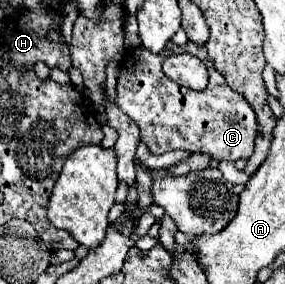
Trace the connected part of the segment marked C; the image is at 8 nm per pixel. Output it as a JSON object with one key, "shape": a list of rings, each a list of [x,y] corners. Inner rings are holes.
{"shape":[[[187,42],[185,46],[169,44],[165,48],[165,52],[161,52],[161,56],[153,56],[151,52],[145,52],[145,48],[129,50],[121,62],[121,72],[119,72],[119,80],[117,80],[117,104],[141,128],[141,140],[147,144],[151,154],[165,154],[169,150],[189,150],[189,152],[209,154],[217,160],[233,160],[233,162],[237,158],[249,158],[253,154],[253,140],[255,140],[255,132],[257,132],[257,120],[255,120],[253,108],[249,108],[249,104],[243,96],[237,96],[237,92],[233,92],[225,84],[225,78],[221,76],[221,72],[215,70],[213,62],[209,60],[207,50],[197,48],[193,42]],[[181,52],[197,56],[207,66],[209,84],[205,90],[195,92],[191,88],[183,88],[183,86],[171,82],[163,74],[163,70],[161,70],[163,60],[171,54],[181,54]]]}

